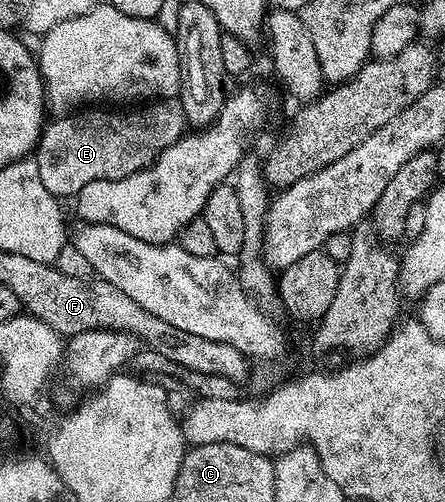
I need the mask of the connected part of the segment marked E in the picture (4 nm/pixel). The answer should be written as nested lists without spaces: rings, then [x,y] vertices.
[[[154,100],[149,104],[143,105],[141,108],[134,108],[131,114],[109,114],[106,108],[90,108],[85,112],[74,112],[69,116],[58,116],[43,129],[42,137],[38,140],[36,147],[36,159],[40,168],[41,183],[48,188],[48,191],[55,195],[59,200],[66,200],[66,197],[76,196],[80,192],[80,188],[84,188],[84,184],[92,184],[92,180],[108,180],[109,178],[127,178],[136,172],[145,170],[153,164],[153,162],[165,152],[177,138],[187,133],[186,117],[182,111],[181,105],[174,100]]]

